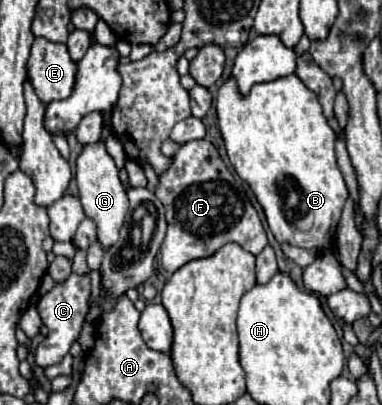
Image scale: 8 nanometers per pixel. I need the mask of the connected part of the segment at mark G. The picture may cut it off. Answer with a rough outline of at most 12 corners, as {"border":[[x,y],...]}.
{"border":[[103,142],[83,148],[75,178],[97,240],[119,240],[129,202]]}

